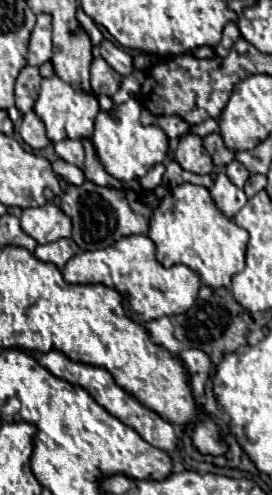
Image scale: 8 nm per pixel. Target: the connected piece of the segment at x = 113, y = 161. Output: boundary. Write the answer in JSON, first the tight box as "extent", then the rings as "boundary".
{"extent":[92,100,168,182],"boundary":[[[136,100],[114,106],[110,112],[98,112],[92,142],[102,166],[122,182],[142,178],[154,164],[164,162],[168,154],[166,134],[158,126],[140,124],[140,106]]]}

